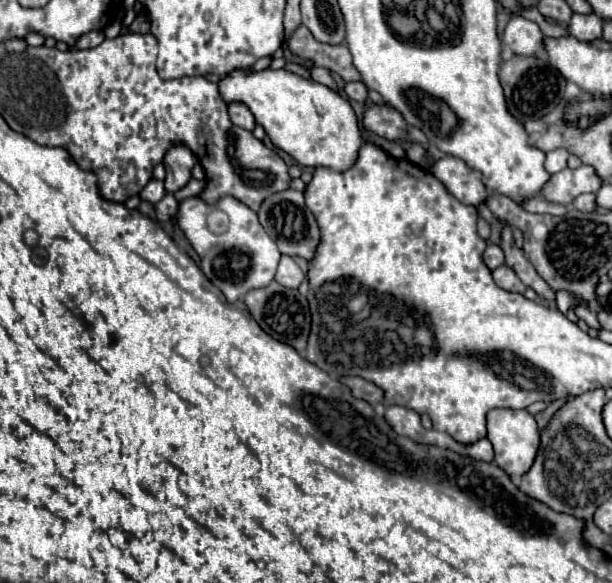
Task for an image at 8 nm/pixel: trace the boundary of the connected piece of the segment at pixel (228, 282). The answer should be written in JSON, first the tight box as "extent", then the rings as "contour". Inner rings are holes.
{"extent":[175,195,281,301],"contour":[[[227,195],[221,197],[217,203],[205,203],[201,197],[189,197],[181,201],[175,219],[197,255],[201,257],[201,271],[215,287],[221,289],[221,293],[229,301],[243,299],[245,291],[267,287],[273,281],[281,253],[273,239],[267,235],[267,231],[261,227],[257,213],[239,199]],[[215,209],[223,211],[229,219],[225,231],[219,235],[211,233],[211,229],[207,227],[207,217]]]}

